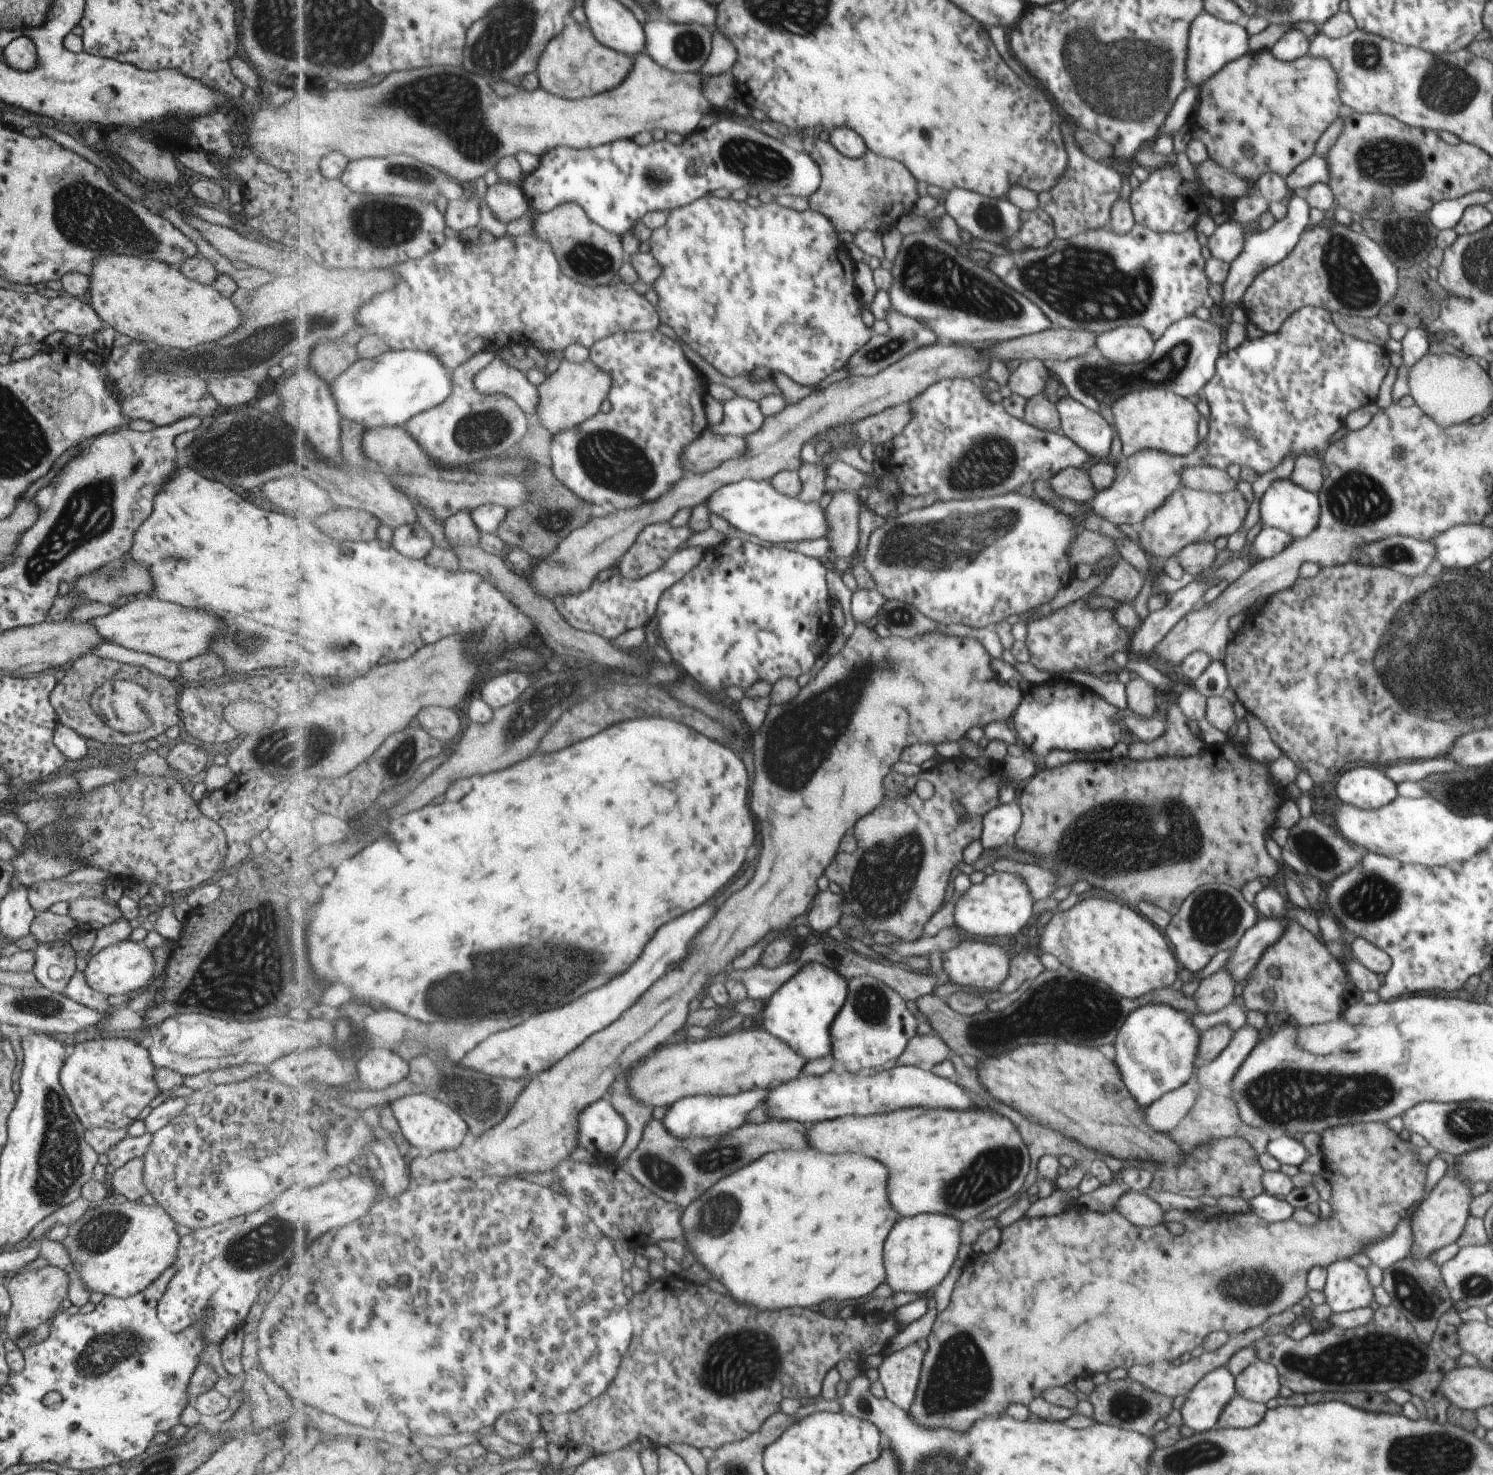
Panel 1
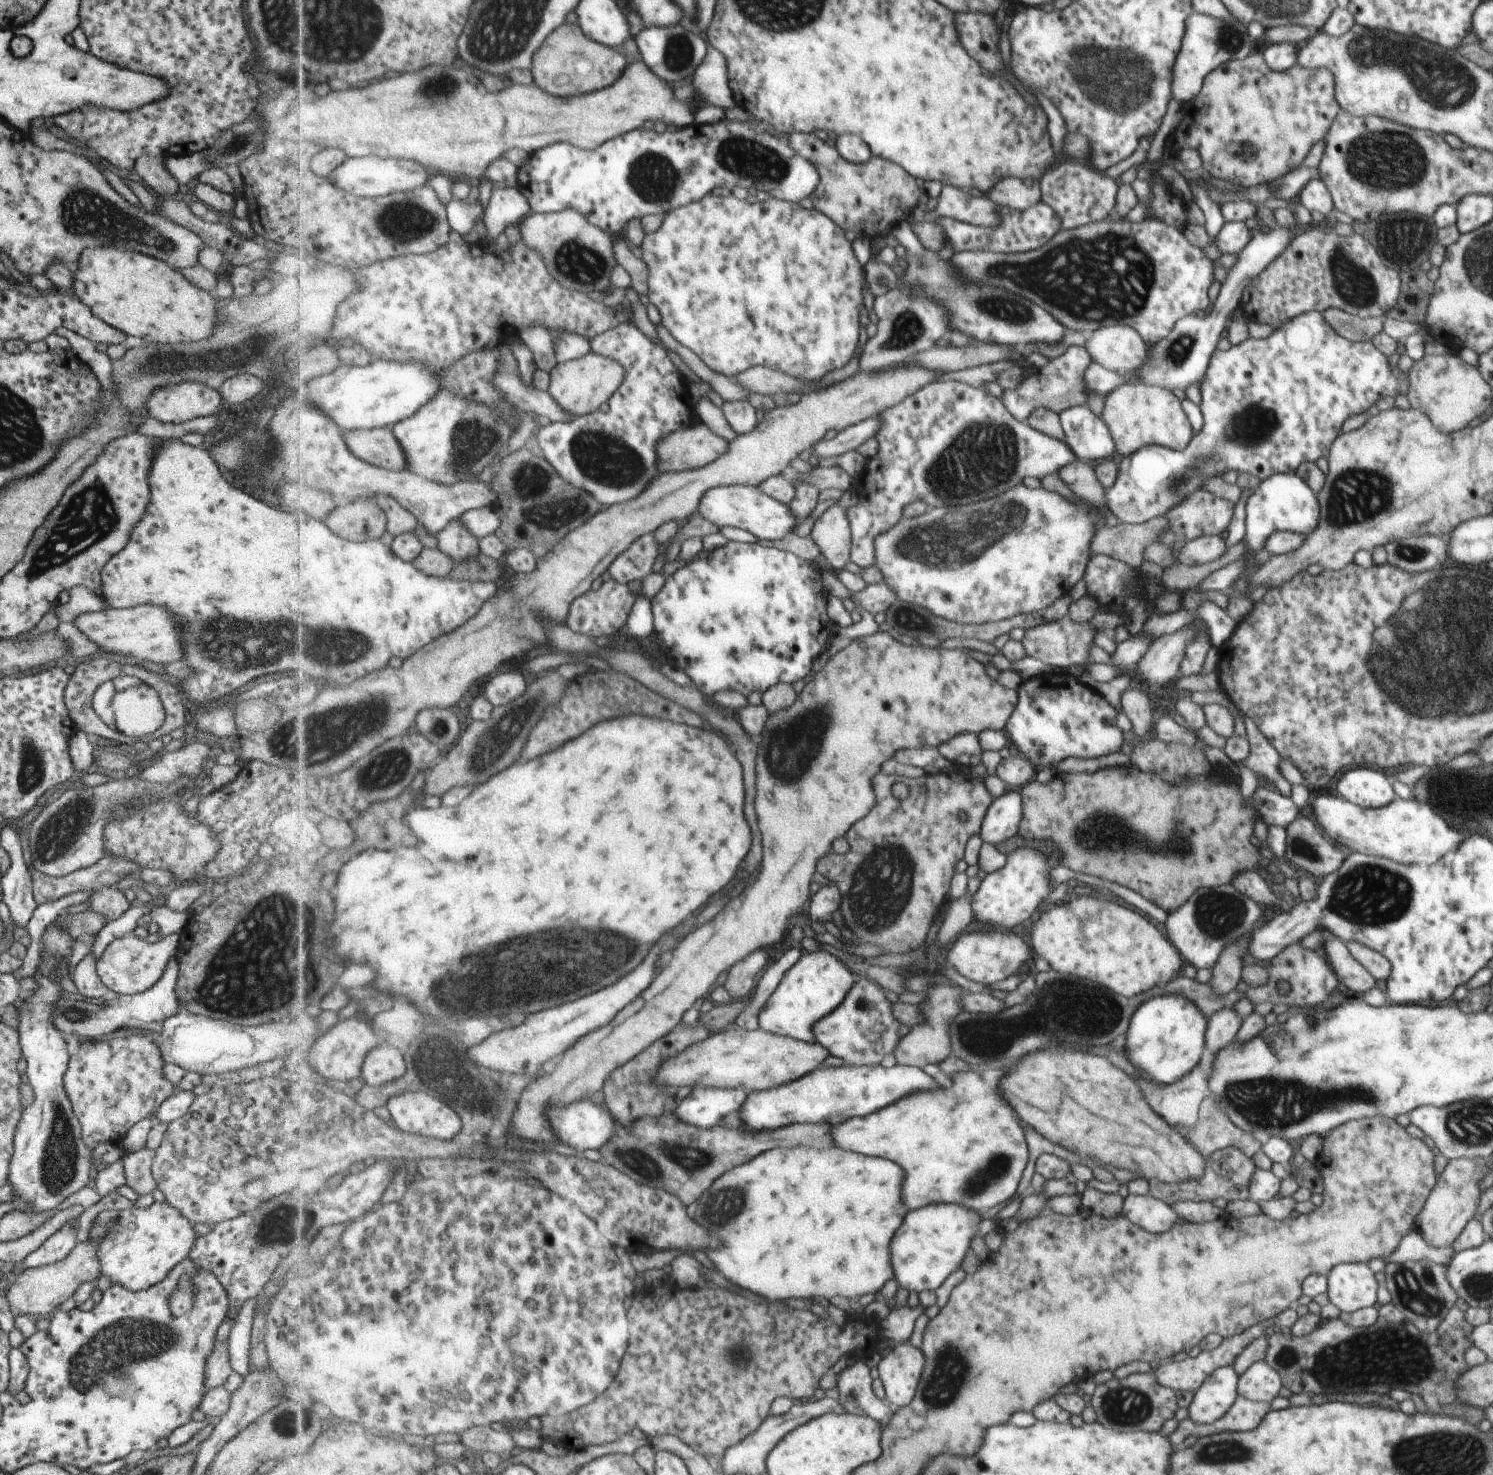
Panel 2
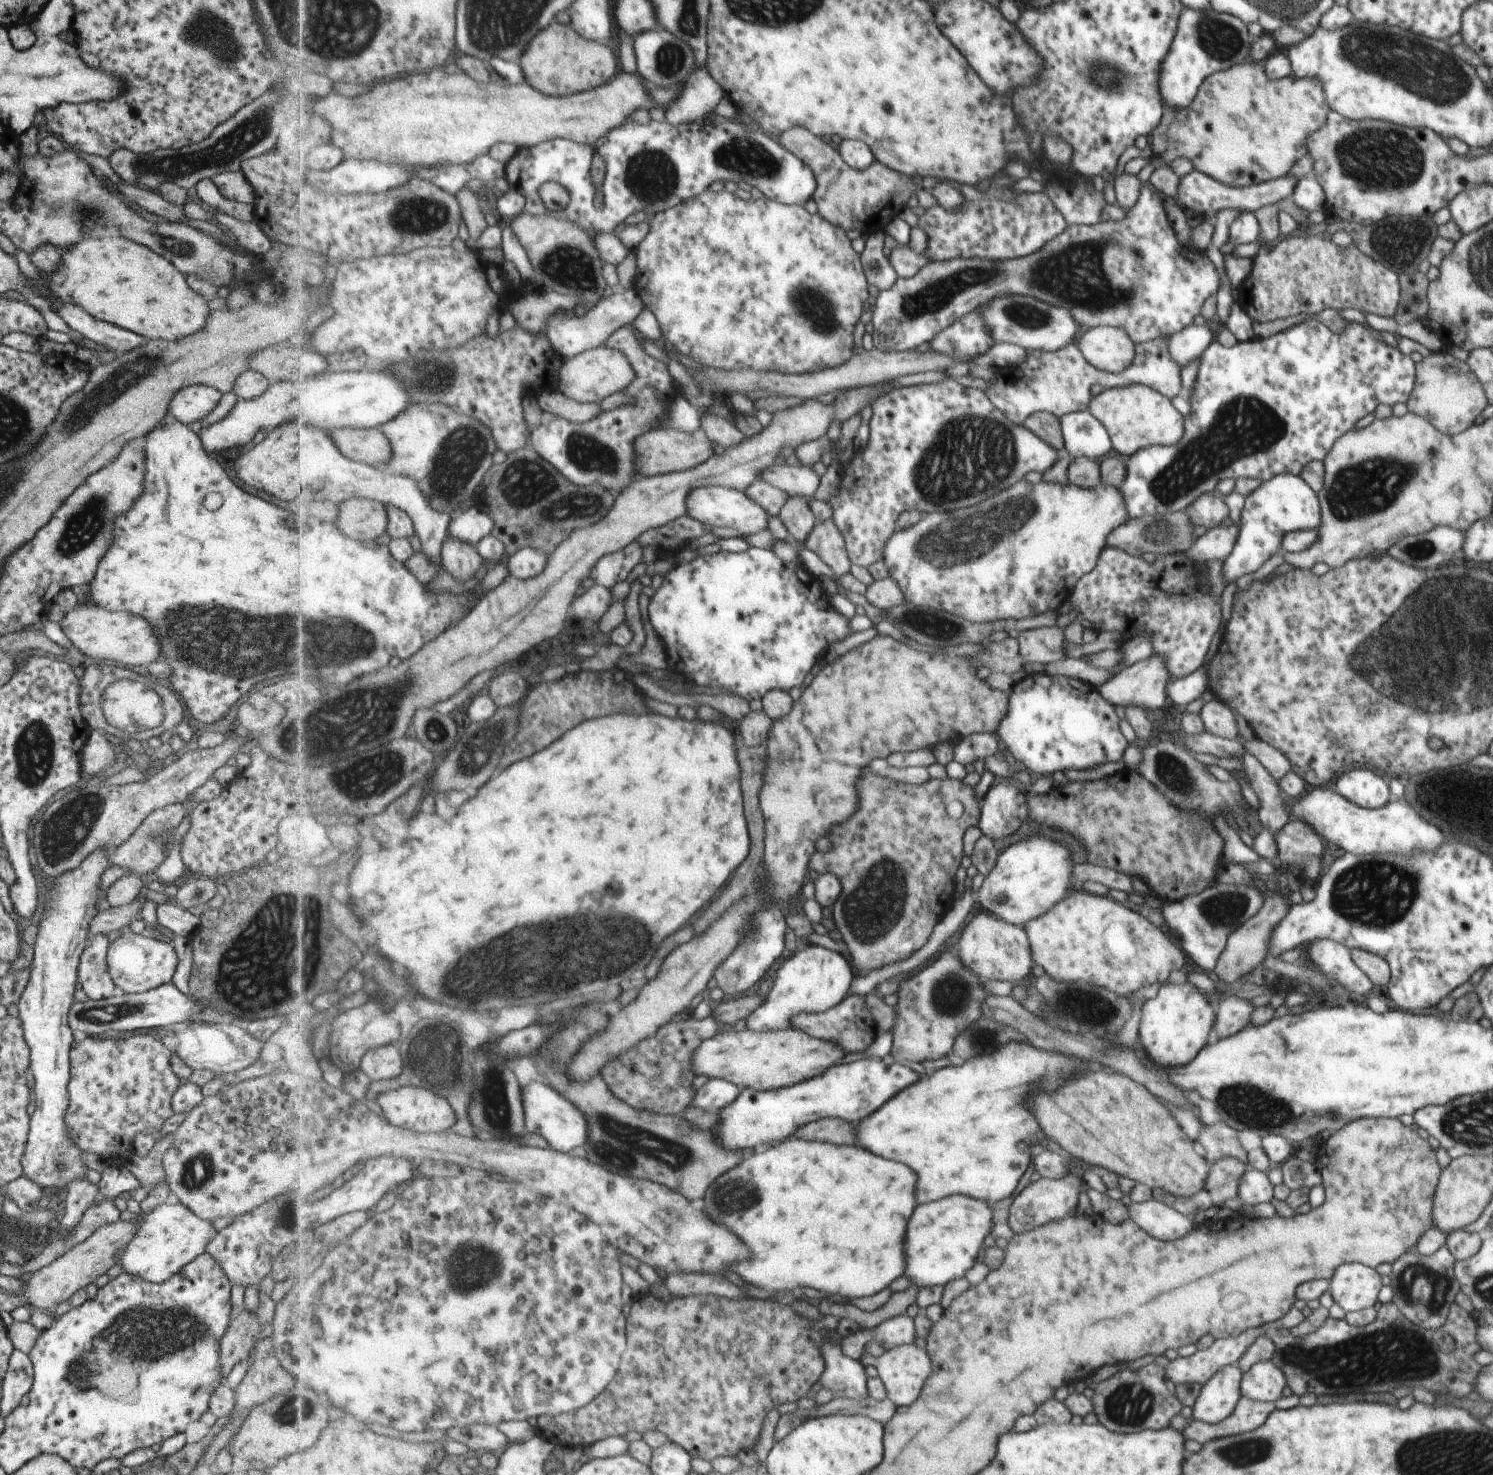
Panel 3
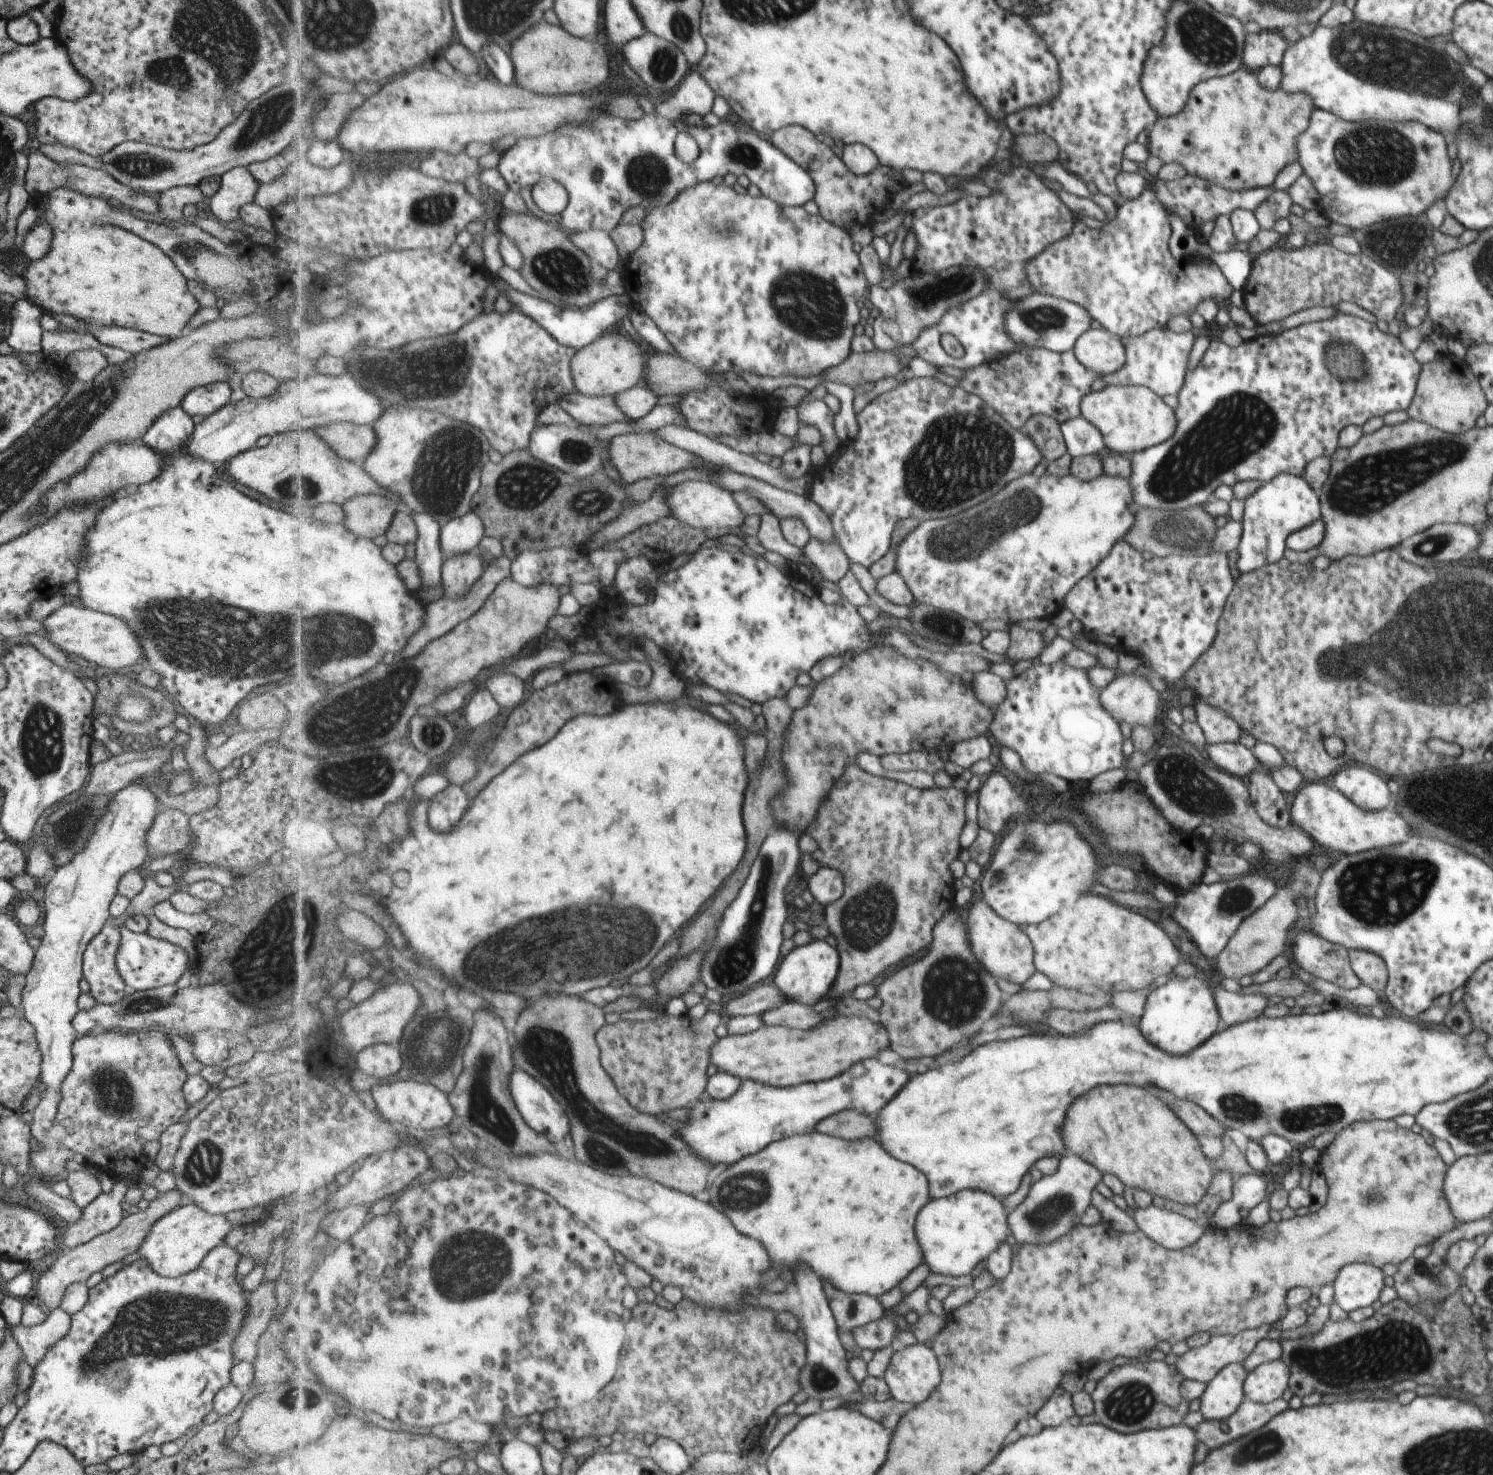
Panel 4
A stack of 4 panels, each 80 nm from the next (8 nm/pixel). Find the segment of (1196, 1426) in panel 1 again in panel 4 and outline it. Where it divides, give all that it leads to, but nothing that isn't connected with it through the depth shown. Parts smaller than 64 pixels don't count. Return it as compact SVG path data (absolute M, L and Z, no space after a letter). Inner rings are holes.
M1240 1363L1226 1365L1200 1394L1199 1412L1204 1420L1223 1421L1245 1399L1245 1380L1249 1373Z

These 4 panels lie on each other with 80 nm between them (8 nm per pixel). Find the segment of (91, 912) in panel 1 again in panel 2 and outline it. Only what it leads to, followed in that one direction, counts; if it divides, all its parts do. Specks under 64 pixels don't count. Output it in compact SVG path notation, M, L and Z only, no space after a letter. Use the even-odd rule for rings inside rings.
M109 885L95 891L84 903L90 904L89 910L97 911L106 922L119 918L125 910L133 905L129 901L127 902L123 891L118 890L115 885Z

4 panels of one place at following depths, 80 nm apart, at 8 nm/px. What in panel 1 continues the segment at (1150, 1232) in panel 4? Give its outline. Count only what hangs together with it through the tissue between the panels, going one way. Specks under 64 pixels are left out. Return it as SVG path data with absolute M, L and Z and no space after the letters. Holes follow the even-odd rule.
M1125 1191L1115 1200L1113 1209L1138 1227L1155 1226L1161 1222L1163 1210L1146 1193Z

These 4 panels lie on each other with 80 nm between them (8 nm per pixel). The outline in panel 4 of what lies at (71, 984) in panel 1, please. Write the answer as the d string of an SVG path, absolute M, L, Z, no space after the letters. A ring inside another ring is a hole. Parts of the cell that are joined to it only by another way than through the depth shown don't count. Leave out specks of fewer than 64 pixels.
M107 923L87 943L82 954L82 978L89 985L89 995L98 1004L112 1005L127 996L114 963L119 947L120 928Z

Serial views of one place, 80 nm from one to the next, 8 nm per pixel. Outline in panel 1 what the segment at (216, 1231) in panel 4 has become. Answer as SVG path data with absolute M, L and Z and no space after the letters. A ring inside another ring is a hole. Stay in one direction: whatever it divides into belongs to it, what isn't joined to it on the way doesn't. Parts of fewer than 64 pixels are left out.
M106 1198L100 1203L92 1204L74 1224L67 1226L66 1236L59 1242L67 1250L67 1256L89 1294L99 1292L103 1296L129 1298L147 1288L163 1270L171 1266L177 1254L179 1238L175 1232L175 1222L161 1206L155 1203L149 1206L139 1205L133 1201Z

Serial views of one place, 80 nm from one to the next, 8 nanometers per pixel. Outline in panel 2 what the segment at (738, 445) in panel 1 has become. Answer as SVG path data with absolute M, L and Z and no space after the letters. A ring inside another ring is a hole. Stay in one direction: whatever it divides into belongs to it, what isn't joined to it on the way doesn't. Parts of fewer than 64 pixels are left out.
M703 424L691 425L658 442L658 466L663 473L706 467L727 453L730 444Z

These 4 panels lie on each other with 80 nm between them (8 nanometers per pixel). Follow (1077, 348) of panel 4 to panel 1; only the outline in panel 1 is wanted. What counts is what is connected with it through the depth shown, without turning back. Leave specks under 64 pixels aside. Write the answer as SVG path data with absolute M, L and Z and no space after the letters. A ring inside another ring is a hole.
M1122 326L1097 334L1094 346L1111 364L1143 362L1153 352L1153 336L1143 327Z

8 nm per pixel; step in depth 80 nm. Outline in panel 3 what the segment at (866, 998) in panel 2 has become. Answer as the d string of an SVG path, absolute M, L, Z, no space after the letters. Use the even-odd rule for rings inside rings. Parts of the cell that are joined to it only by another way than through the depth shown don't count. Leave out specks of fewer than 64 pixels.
M852 996L841 1001L837 1006L818 1013L797 1013L790 1018L790 1024L807 1034L824 1041L841 1045L846 1053L863 1051L880 1034L877 1032L871 1011L866 1006L864 998L867 996Z

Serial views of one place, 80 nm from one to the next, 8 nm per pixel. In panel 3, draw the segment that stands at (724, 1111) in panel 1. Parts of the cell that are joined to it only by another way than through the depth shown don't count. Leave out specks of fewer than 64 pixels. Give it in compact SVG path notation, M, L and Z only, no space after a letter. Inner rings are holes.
M710 1078L699 1088L691 1105L702 1109L705 1108L705 1110L713 1110L713 1112L719 1112L722 1108L735 1102L741 1091L740 1086L728 1080Z

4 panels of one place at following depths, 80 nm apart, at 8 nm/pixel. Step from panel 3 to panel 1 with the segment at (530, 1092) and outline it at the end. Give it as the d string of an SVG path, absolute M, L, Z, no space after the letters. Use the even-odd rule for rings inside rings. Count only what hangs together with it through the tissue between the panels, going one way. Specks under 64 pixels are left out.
M611 1092L579 1114L579 1144L594 1156L613 1156L625 1146L629 1124L617 1112Z

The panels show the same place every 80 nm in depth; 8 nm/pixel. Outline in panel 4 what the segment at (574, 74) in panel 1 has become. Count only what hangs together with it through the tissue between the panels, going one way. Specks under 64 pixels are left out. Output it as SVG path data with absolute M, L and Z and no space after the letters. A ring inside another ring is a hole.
M543 20L513 40L510 50L515 67L515 84L540 95L589 94L609 80L609 54L599 42L575 37L560 25Z

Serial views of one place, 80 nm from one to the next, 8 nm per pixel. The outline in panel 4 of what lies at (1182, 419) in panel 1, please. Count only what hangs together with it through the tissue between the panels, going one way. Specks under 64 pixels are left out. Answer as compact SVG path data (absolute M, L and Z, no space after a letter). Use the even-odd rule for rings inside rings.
M1107 385L1098 391L1089 390L1081 400L1080 416L1096 427L1105 448L1126 456L1166 441L1173 436L1177 422L1162 397L1141 385Z

